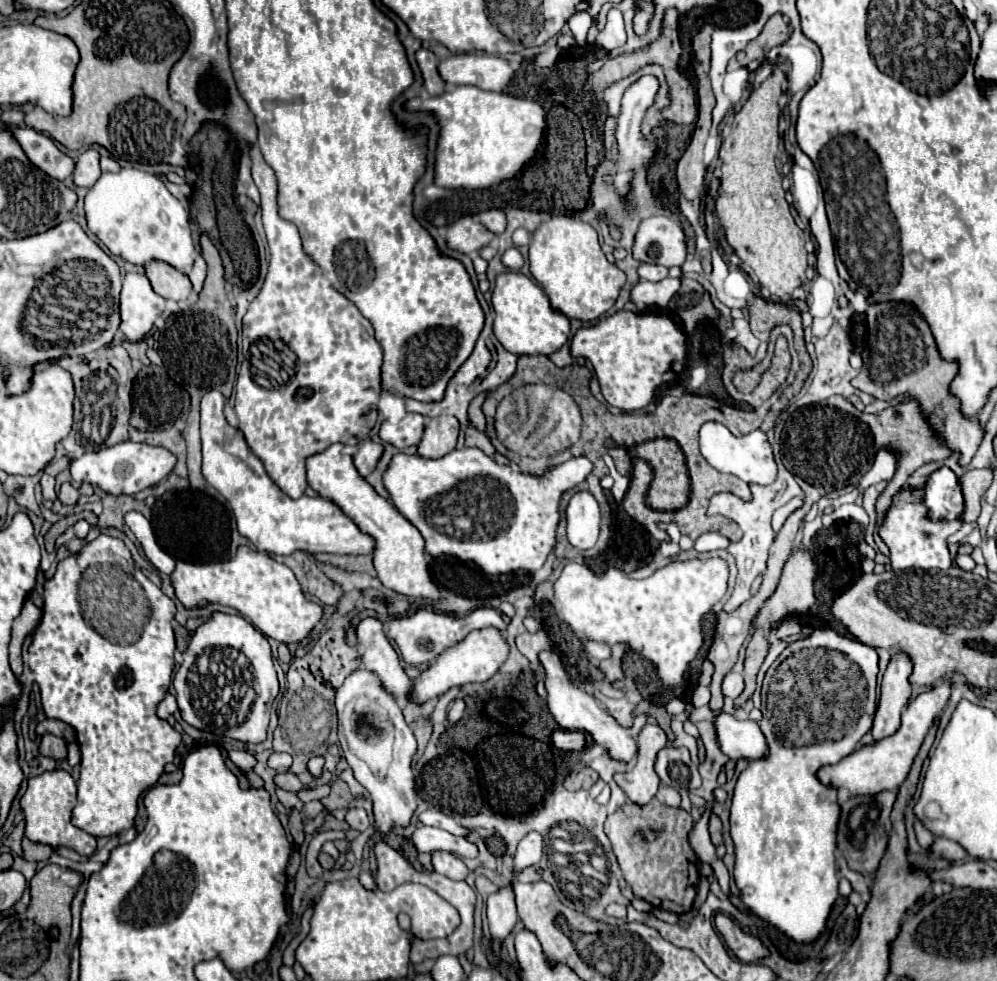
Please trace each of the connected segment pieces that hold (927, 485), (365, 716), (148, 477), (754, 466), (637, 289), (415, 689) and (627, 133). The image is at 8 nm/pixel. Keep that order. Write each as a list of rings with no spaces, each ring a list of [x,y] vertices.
[[[942,466],[926,482],[922,482],[926,492],[926,506],[934,518],[960,518],[964,512],[964,498],[958,476]]]
[[[360,668],[344,680],[342,688],[338,688],[336,708],[344,758],[354,770],[354,778],[368,790],[374,802],[374,822],[378,830],[388,834],[396,826],[408,826],[418,806],[414,774],[410,768],[412,756],[416,754],[416,738],[406,724],[396,698],[380,686],[376,674]]]
[[[122,442],[110,448],[102,448],[96,452],[86,452],[82,458],[72,460],[70,472],[72,478],[82,484],[96,484],[100,486],[106,494],[120,496],[120,494],[136,494],[148,486],[158,484],[162,478],[166,478],[176,464],[176,458],[160,446],[148,446],[148,444],[138,444],[138,442]]]
[[[706,422],[700,428],[700,452],[718,472],[734,474],[748,484],[772,484],[776,480],[776,462],[772,456],[772,446],[762,430],[754,430],[746,436],[734,436],[720,422]]]
[[[666,278],[666,280],[660,280],[660,282],[640,280],[630,290],[630,302],[634,302],[640,310],[646,310],[650,306],[664,308],[670,302],[670,298],[678,292],[678,288],[680,288],[678,278]]]
[[[496,628],[474,630],[464,640],[460,640],[456,646],[450,646],[448,650],[444,650],[444,654],[440,654],[432,666],[428,666],[426,670],[422,670],[416,676],[416,680],[410,688],[410,702],[422,706],[428,700],[442,696],[450,688],[464,686],[470,682],[474,682],[474,684],[488,682],[498,672],[498,668],[504,664],[506,656],[508,656],[508,646],[506,646],[506,640],[500,630],[496,630]]]
[[[644,76],[640,78],[636,84],[632,84],[624,98],[622,98],[622,114],[618,118],[618,148],[620,148],[620,168],[618,168],[618,174],[616,174],[616,188],[620,192],[628,192],[628,186],[630,186],[630,176],[632,176],[632,170],[650,162],[652,154],[654,154],[654,148],[650,142],[644,140],[642,132],[640,132],[640,122],[642,122],[642,116],[646,112],[646,108],[654,102],[654,96],[656,96],[656,90],[658,90],[658,80],[654,76]]]

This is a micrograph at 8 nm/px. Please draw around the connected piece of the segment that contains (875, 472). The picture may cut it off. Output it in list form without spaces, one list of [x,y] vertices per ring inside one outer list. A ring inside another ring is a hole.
[[[880,450],[880,452],[876,454],[876,460],[874,460],[872,468],[864,474],[864,478],[861,478],[858,484],[858,490],[866,490],[868,486],[878,484],[878,482],[884,482],[886,478],[890,478],[890,476],[892,476],[894,460],[896,460],[896,454],[894,454],[894,452]]]

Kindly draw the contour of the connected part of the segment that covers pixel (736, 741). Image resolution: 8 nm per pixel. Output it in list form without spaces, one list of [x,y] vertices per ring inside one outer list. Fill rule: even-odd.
[[[716,714],[714,726],[720,736],[722,752],[732,760],[756,760],[768,754],[766,738],[754,720],[738,720],[730,714]]]

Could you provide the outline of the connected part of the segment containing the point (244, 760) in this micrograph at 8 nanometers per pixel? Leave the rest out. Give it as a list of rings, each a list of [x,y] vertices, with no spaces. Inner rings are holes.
[[[230,750],[228,756],[230,756],[230,760],[232,760],[240,770],[244,770],[244,772],[252,770],[254,764],[256,764],[256,758],[254,758],[250,752],[246,752],[246,750]]]

